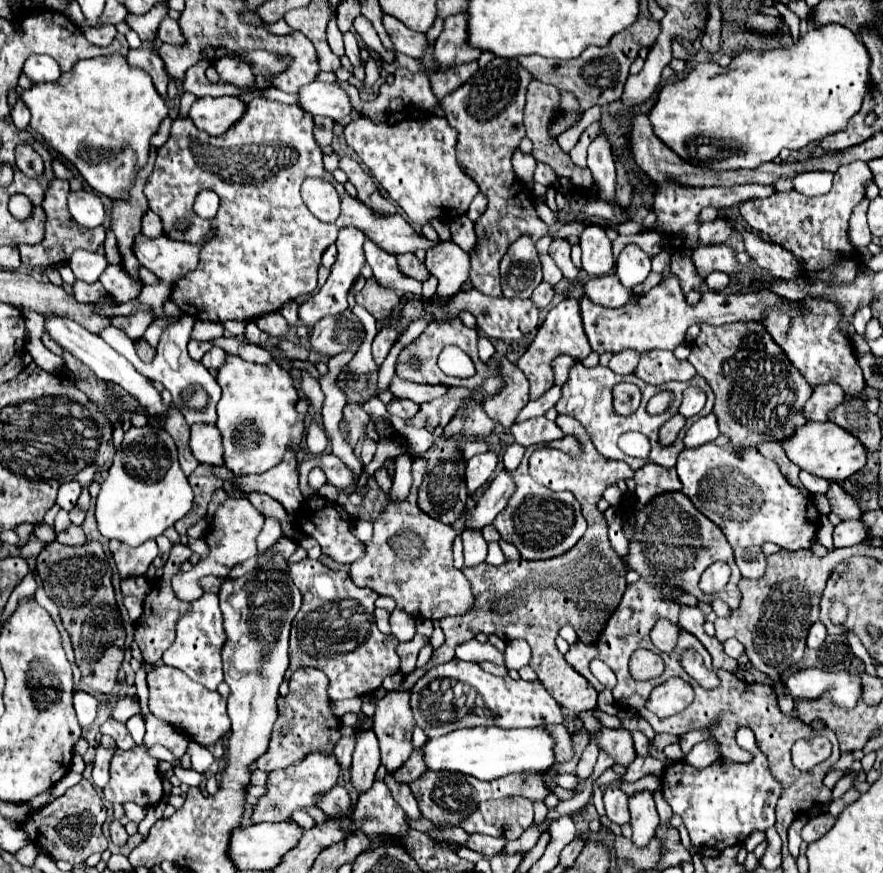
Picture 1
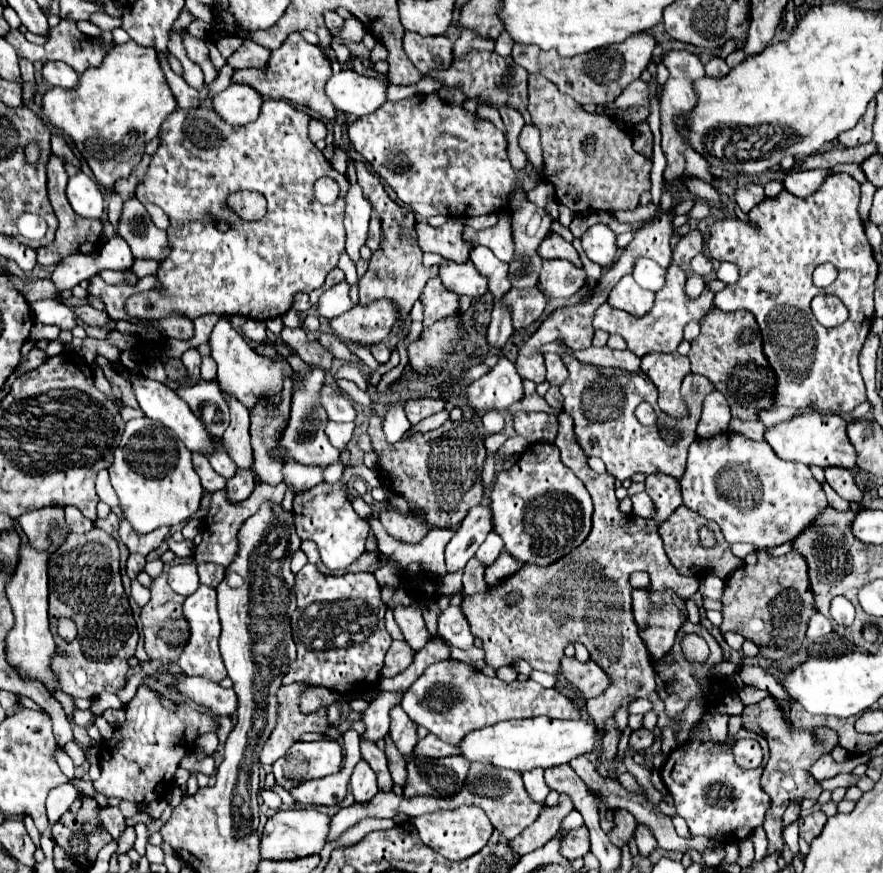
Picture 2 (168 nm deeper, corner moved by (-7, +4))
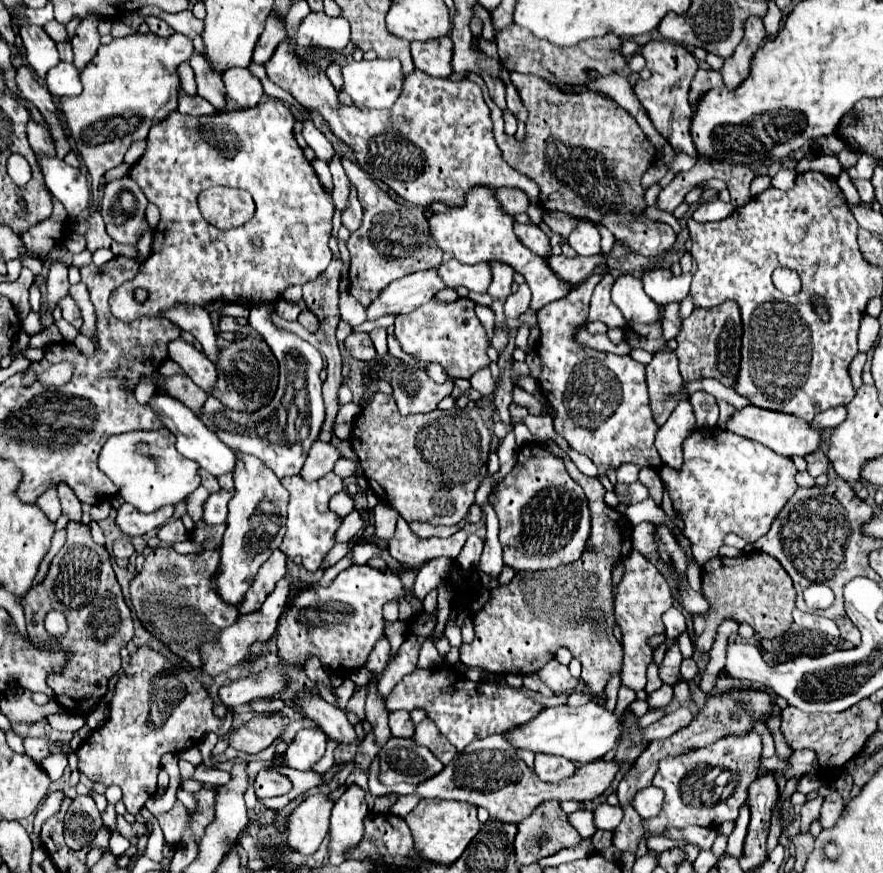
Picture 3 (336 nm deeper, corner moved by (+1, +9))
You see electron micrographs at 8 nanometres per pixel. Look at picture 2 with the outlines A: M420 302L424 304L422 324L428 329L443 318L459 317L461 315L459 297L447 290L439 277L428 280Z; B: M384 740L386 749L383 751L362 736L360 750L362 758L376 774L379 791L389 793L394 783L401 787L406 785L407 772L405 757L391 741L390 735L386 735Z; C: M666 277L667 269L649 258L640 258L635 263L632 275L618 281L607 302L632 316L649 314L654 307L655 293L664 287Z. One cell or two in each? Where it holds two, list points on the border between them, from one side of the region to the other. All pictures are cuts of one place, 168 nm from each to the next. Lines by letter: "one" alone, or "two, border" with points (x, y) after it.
A: one
B: two, border (384, 751), (389, 774), (395, 782)
C: two, border (632, 275), (633, 279), (640, 286), (654, 293)

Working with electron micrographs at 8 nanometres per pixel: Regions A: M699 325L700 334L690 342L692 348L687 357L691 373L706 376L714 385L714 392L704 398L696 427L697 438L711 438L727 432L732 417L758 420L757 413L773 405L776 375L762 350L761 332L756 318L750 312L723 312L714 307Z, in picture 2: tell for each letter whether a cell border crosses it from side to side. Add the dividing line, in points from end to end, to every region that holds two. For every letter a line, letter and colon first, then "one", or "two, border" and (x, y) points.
A: two, border (714, 389), (725, 398), (732, 416)

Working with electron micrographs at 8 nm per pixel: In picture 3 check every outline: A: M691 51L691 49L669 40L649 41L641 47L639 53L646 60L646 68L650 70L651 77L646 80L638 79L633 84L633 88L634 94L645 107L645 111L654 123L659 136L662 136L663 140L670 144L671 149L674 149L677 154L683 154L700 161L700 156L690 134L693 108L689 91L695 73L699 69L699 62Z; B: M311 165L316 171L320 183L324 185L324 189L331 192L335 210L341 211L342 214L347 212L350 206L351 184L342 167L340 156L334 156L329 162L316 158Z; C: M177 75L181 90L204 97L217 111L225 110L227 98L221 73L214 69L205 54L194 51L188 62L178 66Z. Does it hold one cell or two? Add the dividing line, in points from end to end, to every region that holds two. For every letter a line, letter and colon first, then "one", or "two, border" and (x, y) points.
A: one
B: two, border (328, 162), (327, 165), (332, 177), (331, 191)
C: two, border (188, 62), (194, 74), (197, 93)

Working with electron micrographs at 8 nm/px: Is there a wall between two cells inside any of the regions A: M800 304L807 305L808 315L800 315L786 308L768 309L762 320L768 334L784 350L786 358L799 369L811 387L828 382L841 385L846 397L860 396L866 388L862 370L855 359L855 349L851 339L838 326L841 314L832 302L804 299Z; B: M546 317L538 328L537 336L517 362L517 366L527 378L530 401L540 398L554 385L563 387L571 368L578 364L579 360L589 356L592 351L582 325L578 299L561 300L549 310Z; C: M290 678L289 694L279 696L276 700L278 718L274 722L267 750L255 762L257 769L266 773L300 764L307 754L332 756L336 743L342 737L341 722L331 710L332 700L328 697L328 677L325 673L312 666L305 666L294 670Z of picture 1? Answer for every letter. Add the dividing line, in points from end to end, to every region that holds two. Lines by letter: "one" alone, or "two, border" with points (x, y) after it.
A: one
B: two, border (578, 360), (571, 355), (560, 354), (551, 363), (554, 384)
C: one

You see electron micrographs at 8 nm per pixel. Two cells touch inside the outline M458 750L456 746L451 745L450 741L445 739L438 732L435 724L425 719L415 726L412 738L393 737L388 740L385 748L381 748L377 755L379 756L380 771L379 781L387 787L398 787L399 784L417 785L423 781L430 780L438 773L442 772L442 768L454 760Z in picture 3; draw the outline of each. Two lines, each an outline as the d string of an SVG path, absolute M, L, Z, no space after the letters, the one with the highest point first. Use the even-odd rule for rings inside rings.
M427 719L415 726L414 735L411 739L417 745L430 749L435 757L438 757L444 765L448 765L450 761L454 760L454 756L458 753L456 746L451 745L450 741L438 732L436 725L431 724L431 721Z
M393 737L378 751L379 781L387 787L399 784L417 785L430 780L445 767L427 747L417 745L411 738Z

